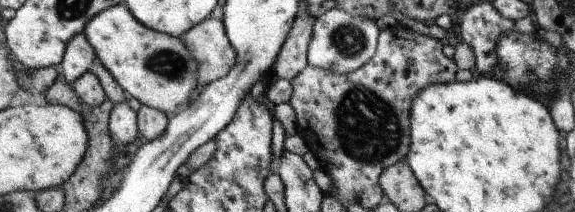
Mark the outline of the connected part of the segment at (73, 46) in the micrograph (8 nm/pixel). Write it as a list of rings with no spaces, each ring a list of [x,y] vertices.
[[[83,33],[70,39],[68,47],[61,60],[62,75],[72,85],[81,75],[90,71],[96,59],[95,49]]]

